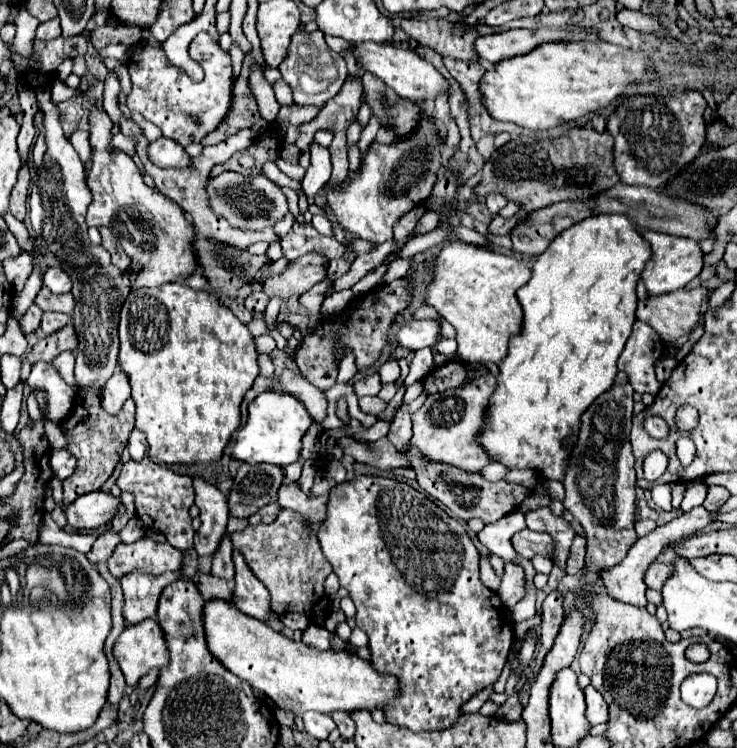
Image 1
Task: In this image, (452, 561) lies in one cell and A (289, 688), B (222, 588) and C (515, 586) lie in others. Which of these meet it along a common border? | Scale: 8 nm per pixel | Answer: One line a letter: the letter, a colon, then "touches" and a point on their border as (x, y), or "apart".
A: touches (390, 676)
B: apart
C: touches (501, 600)

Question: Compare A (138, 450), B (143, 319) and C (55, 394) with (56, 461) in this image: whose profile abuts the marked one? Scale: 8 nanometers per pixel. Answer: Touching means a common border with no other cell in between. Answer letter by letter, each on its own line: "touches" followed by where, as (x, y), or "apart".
A: apart
B: apart
C: apart

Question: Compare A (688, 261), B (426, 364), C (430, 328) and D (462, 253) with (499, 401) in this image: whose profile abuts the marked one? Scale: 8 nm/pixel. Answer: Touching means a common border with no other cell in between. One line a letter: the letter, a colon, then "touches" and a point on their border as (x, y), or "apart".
A: touches (648, 248)
B: apart
C: apart
D: touches (521, 318)

